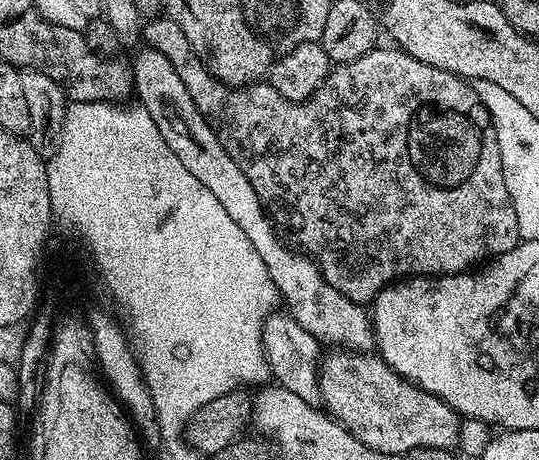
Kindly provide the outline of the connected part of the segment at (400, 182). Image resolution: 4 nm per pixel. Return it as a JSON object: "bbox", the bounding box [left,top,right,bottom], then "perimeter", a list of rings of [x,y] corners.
{"bbox":[144,17,522,305],"perimeter":[[[161,17],[161,20],[151,24],[149,32],[147,31],[148,27],[144,32],[144,35],[146,34],[144,42],[159,53],[163,53],[167,61],[175,65],[175,73],[183,77],[183,85],[187,85],[191,97],[200,106],[203,117],[217,132],[223,149],[227,149],[227,153],[236,161],[239,169],[243,169],[247,181],[251,181],[255,193],[275,216],[276,222],[282,228],[285,226],[301,242],[300,250],[321,268],[321,276],[351,301],[362,305],[372,304],[380,291],[389,284],[398,282],[402,277],[462,274],[476,268],[490,257],[515,249],[515,245],[522,242],[519,221],[515,217],[515,205],[511,201],[511,193],[507,193],[507,181],[503,173],[503,161],[493,122],[489,120],[487,109],[473,92],[472,86],[460,75],[452,75],[449,71],[427,65],[411,57],[406,51],[378,45],[355,61],[336,64],[326,77],[325,84],[311,98],[304,103],[296,103],[287,101],[287,97],[283,97],[265,81],[258,81],[240,89],[220,83],[205,68],[204,61],[193,52],[187,37],[183,37],[183,29],[179,29],[179,25],[175,25],[175,21],[171,21],[168,17]]]}

